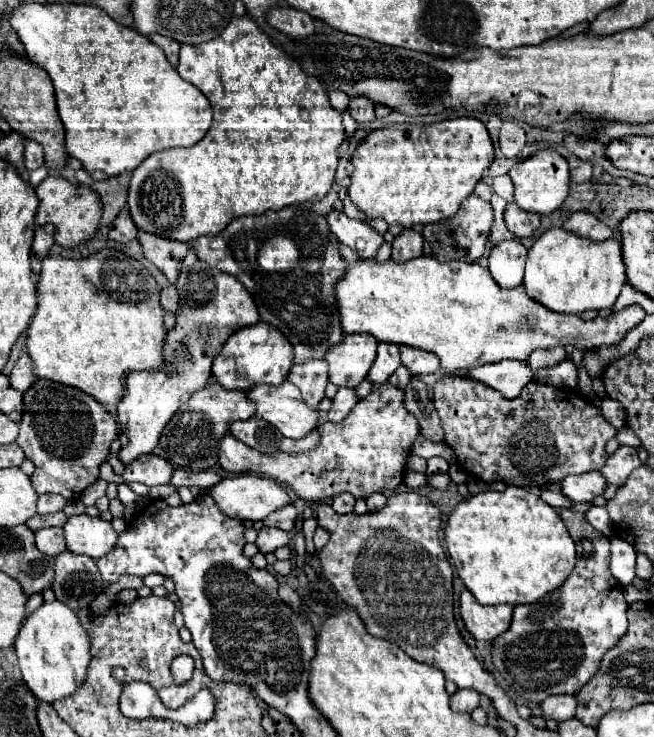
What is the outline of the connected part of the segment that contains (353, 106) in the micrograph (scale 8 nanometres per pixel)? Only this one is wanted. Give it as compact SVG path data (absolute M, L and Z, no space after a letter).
M351 97L351 103L349 103L349 113L351 117L357 121L357 125L363 129L369 121L375 119L375 107L373 103L369 103L367 97Z

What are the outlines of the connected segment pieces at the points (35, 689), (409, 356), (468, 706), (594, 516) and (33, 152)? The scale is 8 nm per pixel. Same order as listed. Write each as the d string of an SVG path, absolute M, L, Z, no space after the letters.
M61 601L43 603L37 611L33 611L15 641L15 651L19 657L19 667L25 679L25 685L35 695L35 699L53 703L65 699L81 687L87 675L87 667L91 661L89 651L89 633L85 631L83 623L77 619L77 613L69 609Z
M401 347L401 363L413 375L427 375L439 369L437 355L429 355L429 351L417 351L413 347Z
M459 689L451 697L451 709L453 711L467 711L471 713L475 707L479 707L479 693L473 689Z
M591 507L587 511L587 521L605 537L613 537L613 521L609 519L609 513L605 507Z
M27 139L25 141L25 153L23 153L23 157L25 157L25 167L29 171L37 169L37 167L43 165L43 147L37 141Z

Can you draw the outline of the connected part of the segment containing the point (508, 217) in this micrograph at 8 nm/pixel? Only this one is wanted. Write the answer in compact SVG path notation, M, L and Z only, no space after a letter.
M509 203L505 207L505 223L515 237L523 239L523 237L531 237L533 231L539 227L539 215L523 211L515 203Z

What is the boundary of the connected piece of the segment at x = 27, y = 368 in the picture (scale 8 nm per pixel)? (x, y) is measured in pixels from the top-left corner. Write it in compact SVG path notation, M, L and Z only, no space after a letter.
M23 353L23 355L19 357L19 361L15 363L15 367L13 367L11 375L9 375L9 381L11 381L11 385L13 385L17 391L21 391L21 393L25 393L25 391L35 383L33 363L31 363L31 359L29 359L27 353Z

